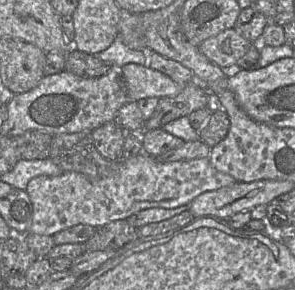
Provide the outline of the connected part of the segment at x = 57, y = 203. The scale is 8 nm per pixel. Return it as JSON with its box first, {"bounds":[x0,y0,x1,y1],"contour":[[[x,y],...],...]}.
{"bounds":[25,153,235,236],"contour":[[[145,153],[119,160],[118,170],[100,180],[67,171],[54,177],[37,176],[28,182],[25,190],[33,205],[32,225],[27,234],[53,236],[79,224],[100,228],[144,209],[174,209],[187,205],[205,192],[235,182],[231,175],[215,169],[209,158],[162,163]]]}

